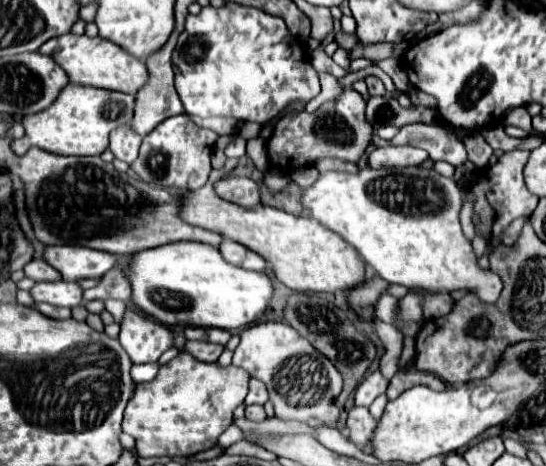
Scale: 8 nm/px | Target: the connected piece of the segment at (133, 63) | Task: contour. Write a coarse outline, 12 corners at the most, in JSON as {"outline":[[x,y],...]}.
{"outline":[[61,35],[39,47],[69,79],[135,95],[147,65],[119,45]]}

